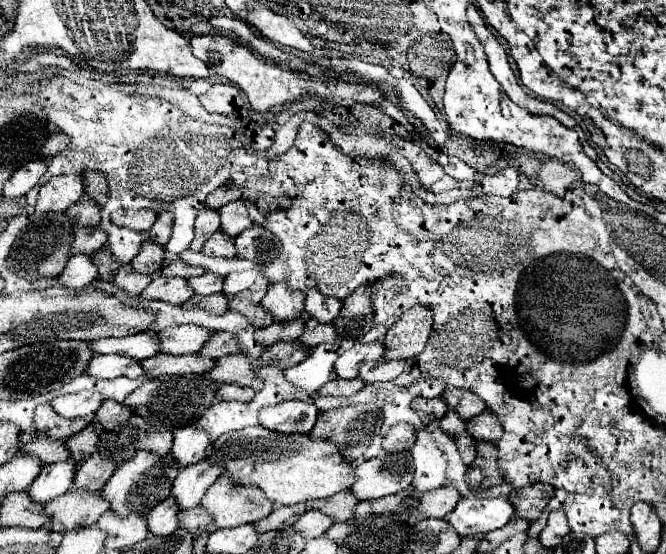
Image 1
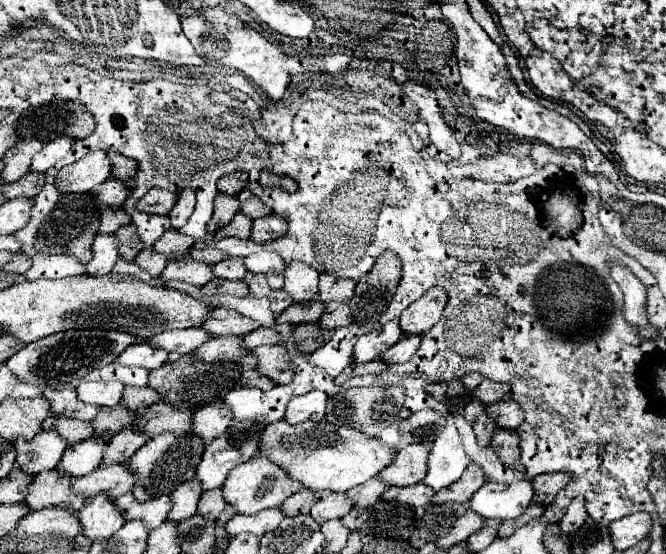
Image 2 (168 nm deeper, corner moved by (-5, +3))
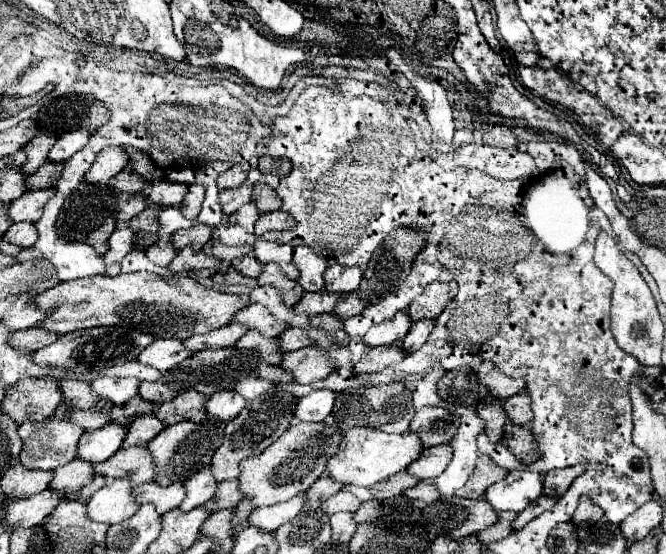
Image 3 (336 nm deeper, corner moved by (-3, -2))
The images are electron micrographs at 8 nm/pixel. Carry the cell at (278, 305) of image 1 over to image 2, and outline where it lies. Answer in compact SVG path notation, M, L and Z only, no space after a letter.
M290 262L284 270L284 286L296 304L316 300L318 296L318 270L302 262Z

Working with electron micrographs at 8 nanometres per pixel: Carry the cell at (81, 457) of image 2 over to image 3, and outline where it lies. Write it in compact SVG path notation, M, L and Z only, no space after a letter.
M108 423L106 427L100 427L96 431L86 431L78 443L78 457L90 463L108 459L120 449L126 433L128 425L122 423Z

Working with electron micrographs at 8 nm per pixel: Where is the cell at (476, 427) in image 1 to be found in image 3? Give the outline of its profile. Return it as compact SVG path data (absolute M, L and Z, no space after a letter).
M526 391L516 393L510 399L506 399L504 409L506 409L510 421L516 423L516 425L528 425L534 419L530 403L532 403L532 399L530 399L530 395Z

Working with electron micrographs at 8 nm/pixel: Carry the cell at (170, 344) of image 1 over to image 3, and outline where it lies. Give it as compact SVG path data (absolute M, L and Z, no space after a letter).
M252 303L250 307L244 307L242 311L238 311L238 315L234 317L234 323L244 323L268 337L278 337L282 335L282 331L288 329L286 323L278 321L264 305L258 305L258 303Z

